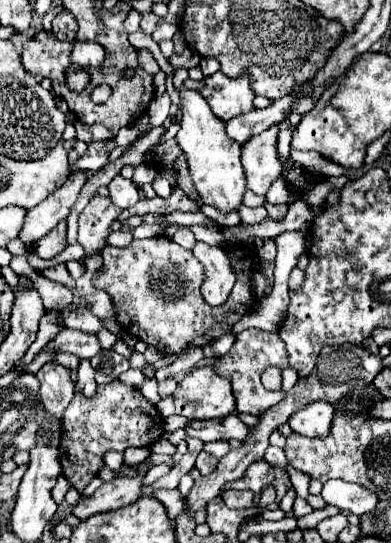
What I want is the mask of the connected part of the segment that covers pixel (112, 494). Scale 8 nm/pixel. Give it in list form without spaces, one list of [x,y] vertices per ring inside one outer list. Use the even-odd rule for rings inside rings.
[[[143,466],[139,470],[139,476],[135,478],[115,478],[113,482],[101,484],[101,488],[97,488],[93,496],[81,498],[73,506],[73,514],[79,520],[85,520],[93,514],[109,512],[109,510],[117,510],[127,504],[133,504],[135,500],[141,498],[141,480],[145,478],[145,474],[147,474],[147,468]]]

